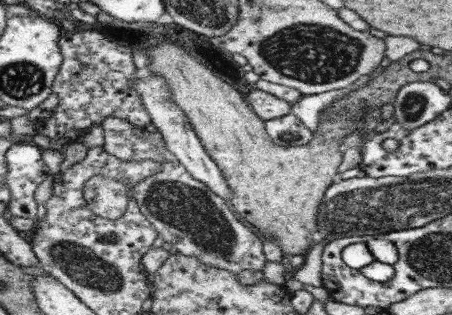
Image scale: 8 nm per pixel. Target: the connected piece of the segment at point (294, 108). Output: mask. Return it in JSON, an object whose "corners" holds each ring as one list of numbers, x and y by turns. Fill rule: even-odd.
{"corners":[[369,75,361,76,360,78,357,78,357,81,349,84,346,88,329,90,322,94,302,95,298,102,292,102,290,104,290,113,313,134,318,128,318,116,320,111,325,110,327,104,331,104,331,102,344,98,351,92,366,86,369,83,369,80]]}

